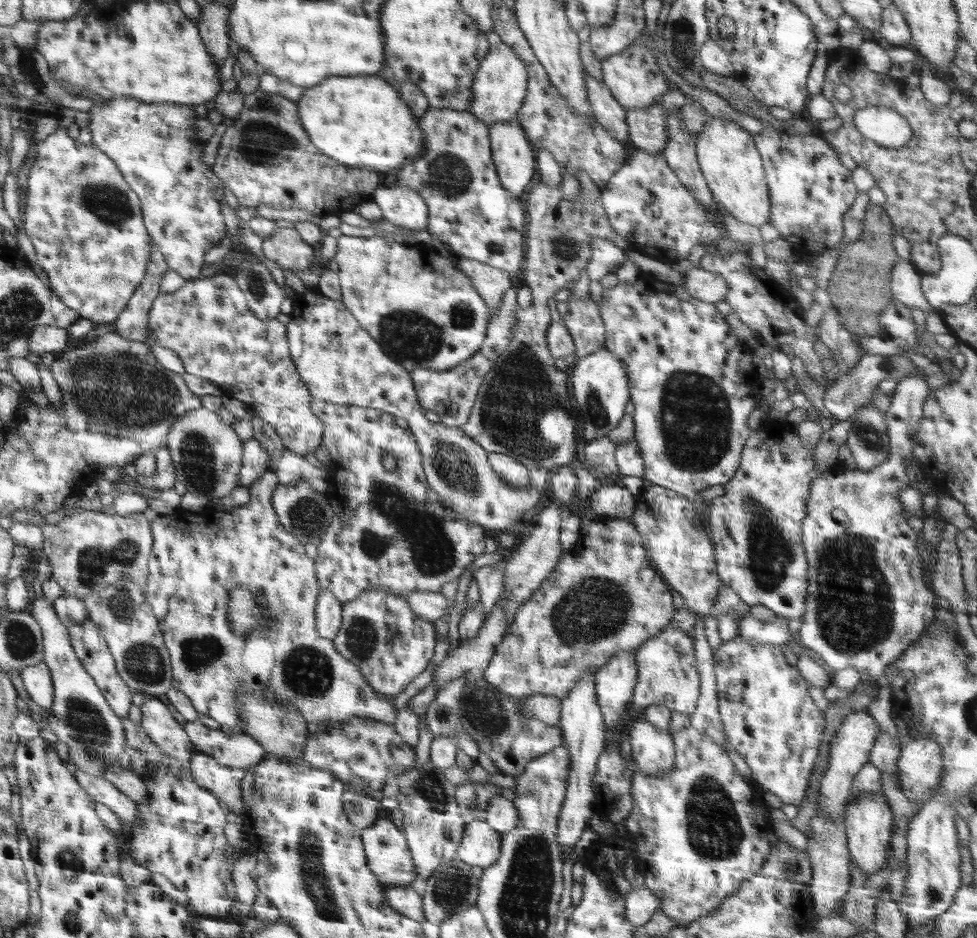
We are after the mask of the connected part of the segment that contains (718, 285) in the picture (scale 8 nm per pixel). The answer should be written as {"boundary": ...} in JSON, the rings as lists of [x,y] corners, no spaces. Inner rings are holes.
{"boundary":[[[693,268],[684,273],[684,277],[682,286],[694,299],[716,303],[726,298],[728,283],[719,274],[701,268]]]}

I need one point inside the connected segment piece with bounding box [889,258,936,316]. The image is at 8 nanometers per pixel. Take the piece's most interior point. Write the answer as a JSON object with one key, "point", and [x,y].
{"point":[905,284]}

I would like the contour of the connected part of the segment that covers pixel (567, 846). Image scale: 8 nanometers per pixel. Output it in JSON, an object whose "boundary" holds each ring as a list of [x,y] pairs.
{"boundary":[[[589,672],[569,690],[569,695],[561,700],[560,726],[563,732],[563,744],[567,746],[570,755],[570,778],[566,788],[566,796],[560,815],[558,816],[558,834],[556,844],[560,846],[560,856],[562,862],[569,857],[569,853],[574,851],[574,846],[581,839],[581,834],[593,816],[591,806],[594,800],[592,794],[592,777],[597,769],[597,762],[600,753],[607,745],[609,735],[605,730],[603,716],[596,700],[595,672]]]}

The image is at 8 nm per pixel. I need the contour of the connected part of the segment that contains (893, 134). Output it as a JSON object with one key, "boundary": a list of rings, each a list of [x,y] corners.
{"boundary":[[[882,106],[860,109],[854,114],[853,123],[865,138],[888,148],[902,148],[912,138],[908,119],[894,109]]]}

